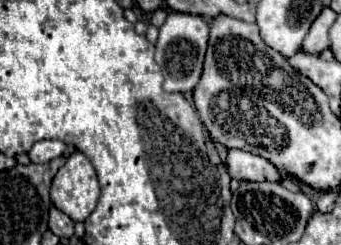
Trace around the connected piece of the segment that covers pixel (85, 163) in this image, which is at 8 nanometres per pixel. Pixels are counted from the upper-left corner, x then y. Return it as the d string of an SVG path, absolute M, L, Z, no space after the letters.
M75 151L53 179L51 201L73 221L85 221L93 213L97 199L99 181L95 167L81 151Z

